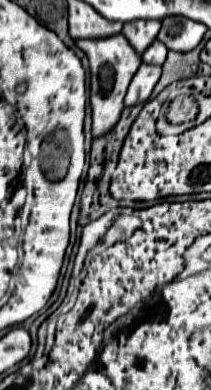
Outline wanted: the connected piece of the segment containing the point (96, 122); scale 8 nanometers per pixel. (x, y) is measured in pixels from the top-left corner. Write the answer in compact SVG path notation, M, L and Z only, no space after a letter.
M114 34L108 38L92 38L92 40L76 40L76 46L90 60L90 106L92 106L92 136L106 134L118 122L120 112L124 108L124 96L132 76L142 64L140 54L130 46L124 34Z

